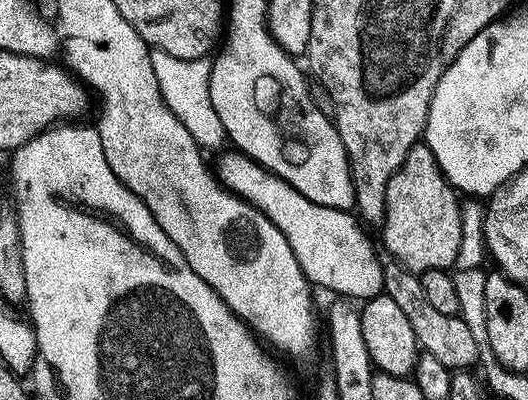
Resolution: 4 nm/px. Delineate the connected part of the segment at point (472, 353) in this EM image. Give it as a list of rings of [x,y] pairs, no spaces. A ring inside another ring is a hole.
[[[389,262],[384,265],[384,269],[384,293],[406,313],[407,320],[415,331],[418,345],[426,353],[435,356],[448,370],[465,372],[474,369],[473,366],[479,360],[479,342],[463,318],[446,316],[443,312],[436,311],[424,295],[420,277],[408,271],[402,264]]]

